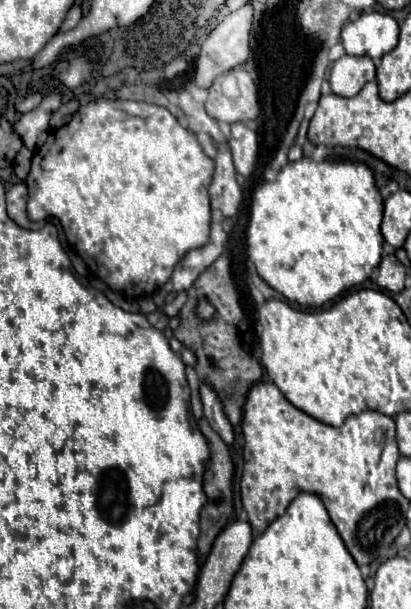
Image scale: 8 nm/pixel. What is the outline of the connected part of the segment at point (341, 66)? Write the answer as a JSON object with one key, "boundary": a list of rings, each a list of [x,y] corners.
{"boundary":[[[343,56],[339,58],[329,74],[331,90],[339,96],[353,98],[359,94],[359,90],[375,80],[375,64],[367,56]]]}

